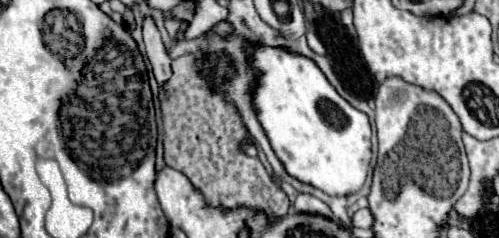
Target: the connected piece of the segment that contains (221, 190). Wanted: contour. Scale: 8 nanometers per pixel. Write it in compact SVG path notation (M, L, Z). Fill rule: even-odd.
M190 56L172 60L172 78L164 84L160 90L160 106L162 106L162 120L164 120L164 160L170 168L182 172L196 190L202 192L208 206L224 208L224 210L236 210L236 208L250 208L252 212L266 214L270 222L282 220L288 214L288 198L284 192L272 182L268 172L264 170L262 162L258 158L250 158L238 150L238 142L246 140L246 128L236 114L234 108L230 108L224 98L210 88L208 82L204 82L200 76L196 76L196 60Z

